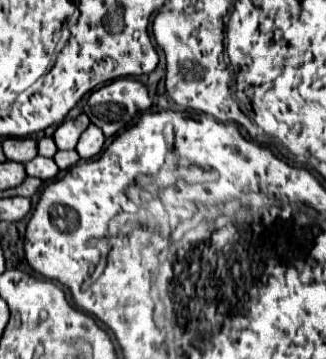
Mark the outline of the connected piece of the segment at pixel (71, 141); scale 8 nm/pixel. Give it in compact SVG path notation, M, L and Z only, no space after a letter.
M81 113L77 119L65 119L53 133L57 149L75 149L81 133L89 127L89 117Z

